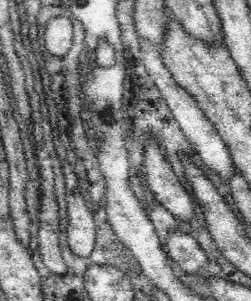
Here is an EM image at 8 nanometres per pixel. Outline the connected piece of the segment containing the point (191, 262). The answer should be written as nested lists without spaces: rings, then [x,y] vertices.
[[[169,229],[167,243],[165,245],[168,256],[187,275],[195,273],[207,267],[207,254],[201,249],[198,241],[192,236],[178,229]]]

